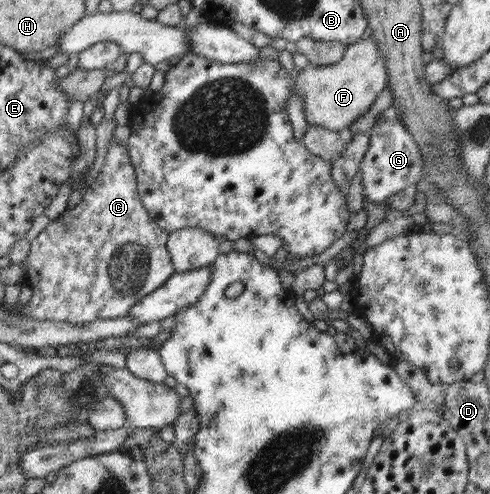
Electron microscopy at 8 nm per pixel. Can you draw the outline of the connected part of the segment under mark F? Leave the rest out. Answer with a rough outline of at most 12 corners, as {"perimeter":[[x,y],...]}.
{"perimeter":[[371,37],[291,78],[308,125],[348,132],[388,86]]}

